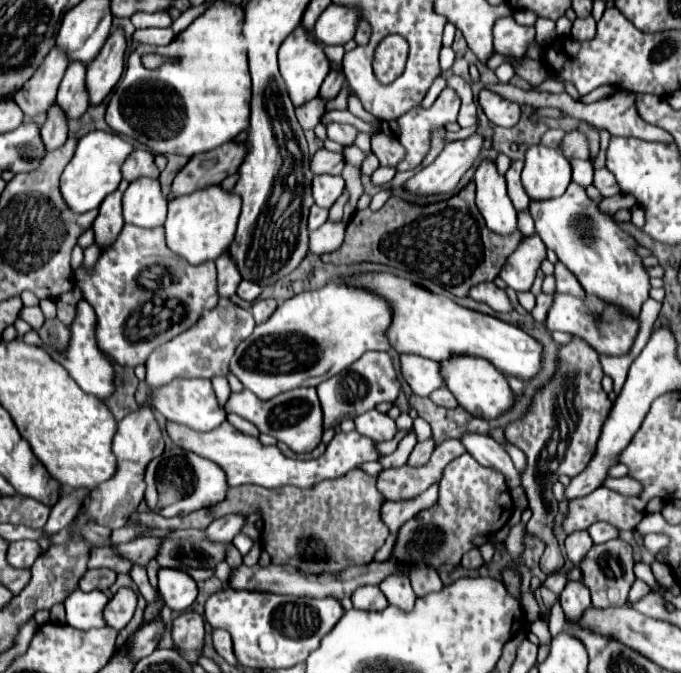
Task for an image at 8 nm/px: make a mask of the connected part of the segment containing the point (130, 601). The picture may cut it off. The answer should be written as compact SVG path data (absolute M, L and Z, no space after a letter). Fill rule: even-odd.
M120 588L104 608L104 622L114 630L122 630L136 610L136 594L130 588Z

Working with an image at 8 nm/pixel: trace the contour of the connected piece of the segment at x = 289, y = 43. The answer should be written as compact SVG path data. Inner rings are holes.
M302 26L296 28L296 32L292 32L282 42L280 52L278 52L278 64L280 64L280 74L282 74L282 78L286 82L286 88L288 88L288 96L292 100L292 104L296 104L296 106L306 104L312 98L316 98L318 96L318 90L320 90L322 82L324 82L324 78L330 72L328 58L324 54L322 44L316 42L316 40L312 40Z

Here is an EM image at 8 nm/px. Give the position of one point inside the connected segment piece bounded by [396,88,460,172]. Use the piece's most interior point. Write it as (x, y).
(414, 128)

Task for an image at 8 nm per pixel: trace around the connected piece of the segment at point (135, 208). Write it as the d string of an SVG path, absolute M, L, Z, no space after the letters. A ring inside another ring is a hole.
M140 176L124 192L124 222L140 228L158 228L164 224L166 204L160 182Z

